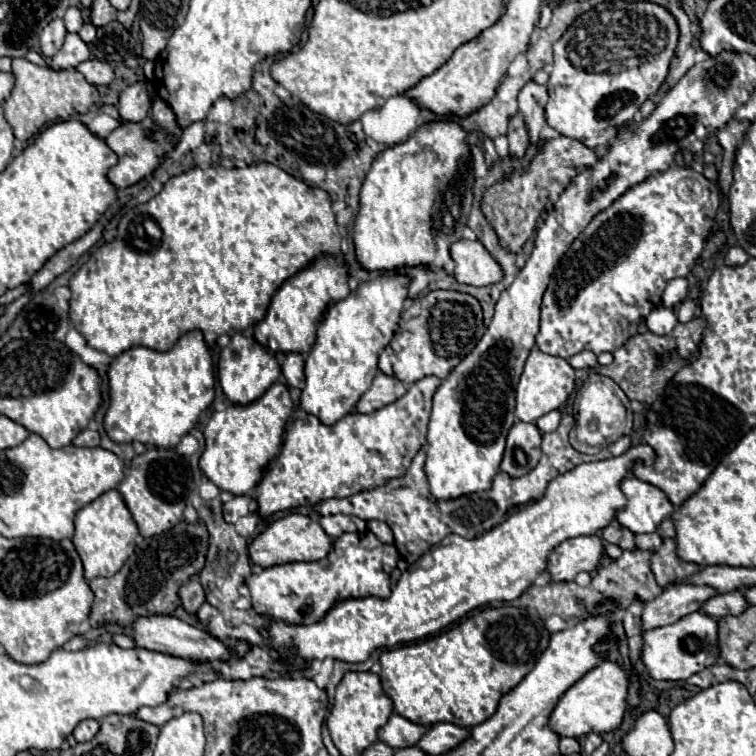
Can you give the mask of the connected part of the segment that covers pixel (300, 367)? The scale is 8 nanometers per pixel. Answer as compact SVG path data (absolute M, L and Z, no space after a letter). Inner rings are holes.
M286 354L282 360L282 376L288 388L304 388L304 356L302 354Z

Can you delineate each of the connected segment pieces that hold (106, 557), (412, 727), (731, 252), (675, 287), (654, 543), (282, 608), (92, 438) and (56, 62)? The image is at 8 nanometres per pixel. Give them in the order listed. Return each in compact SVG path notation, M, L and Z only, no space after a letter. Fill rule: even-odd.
M118 490L104 492L94 502L86 504L82 510L76 512L74 518L74 546L80 554L80 560L84 564L84 578L92 580L98 576L114 576L122 564L128 560L128 556L134 552L134 540L138 536L138 526L132 520L132 514L128 512L124 500L120 498Z
M392 714L388 718L388 724L384 728L380 728L378 738L388 744L390 748L398 750L398 748L408 748L408 746L416 746L420 742L420 736L424 736L424 732L428 732L428 728L414 724L398 714Z
M732 246L732 248L728 248L728 252L726 252L726 256L724 256L724 264L726 264L726 266L740 266L740 264L744 264L748 258L750 258L750 256L744 252L744 248Z
M674 278L668 282L664 294L662 294L662 304L668 308L676 308L688 294L688 280L686 278Z
M652 532L652 534L638 534L636 536L636 546L638 548L644 548L648 552L656 552L656 548L660 548L662 544L662 536Z
M372 532L344 534L334 540L332 552L318 562L292 562L250 574L246 586L250 590L252 608L268 618L286 624L316 624L328 610L348 598L388 598L390 574L396 568L400 554L394 544L380 542Z
M82 430L74 440L72 444L76 446L98 446L100 444L100 434L94 432L94 430Z
M66 34L64 46L50 60L50 68L54 68L54 70L76 68L80 62L84 62L88 58L90 58L90 52L88 52L88 46L82 42L82 38L78 34Z

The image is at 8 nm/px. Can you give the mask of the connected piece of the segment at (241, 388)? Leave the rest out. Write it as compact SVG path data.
M234 334L230 338L230 344L220 352L218 360L218 380L222 386L224 396L234 406L248 406L254 400L258 400L272 384L280 378L280 366L278 360L268 354L256 340L246 338L244 334Z

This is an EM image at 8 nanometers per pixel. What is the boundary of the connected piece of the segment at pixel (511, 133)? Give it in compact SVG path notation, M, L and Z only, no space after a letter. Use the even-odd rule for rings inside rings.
M520 114L510 116L508 122L508 142L510 142L510 154L522 158L530 140L528 140L528 130L524 128L524 120L520 120Z

